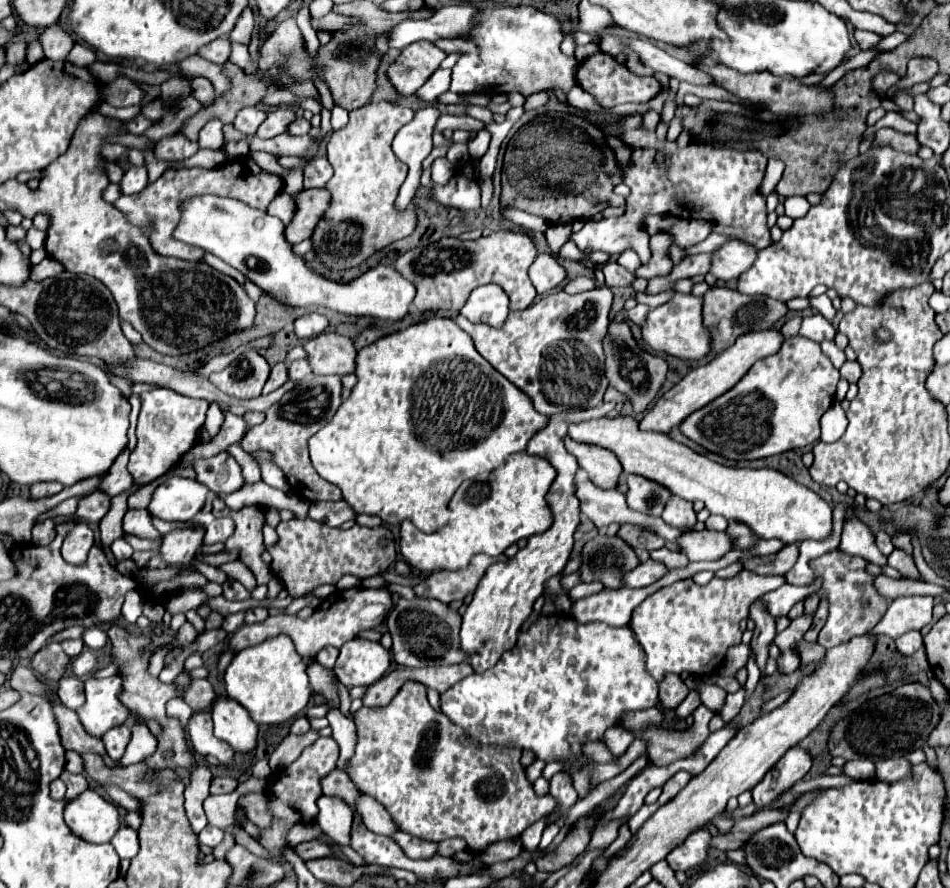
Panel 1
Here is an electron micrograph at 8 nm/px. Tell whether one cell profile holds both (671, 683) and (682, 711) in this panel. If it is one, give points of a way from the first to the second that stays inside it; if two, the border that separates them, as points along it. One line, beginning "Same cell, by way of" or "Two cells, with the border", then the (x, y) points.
Two cells, with the border (675, 710), (685, 700), (685, 697), (687, 697), (687, 695), (690, 693), (690, 690)

